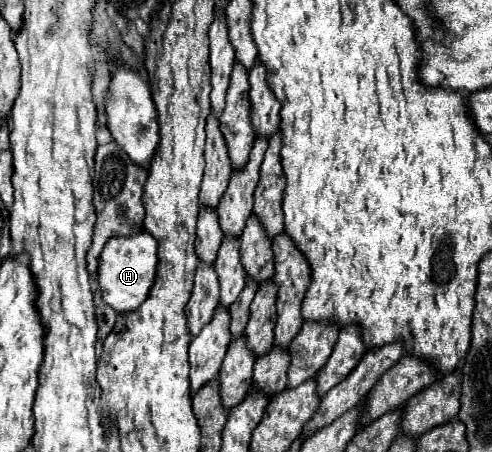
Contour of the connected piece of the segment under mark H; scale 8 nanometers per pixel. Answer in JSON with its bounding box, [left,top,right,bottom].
[98,232,158,312]

